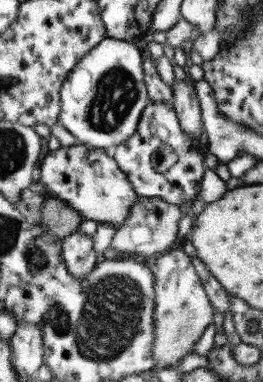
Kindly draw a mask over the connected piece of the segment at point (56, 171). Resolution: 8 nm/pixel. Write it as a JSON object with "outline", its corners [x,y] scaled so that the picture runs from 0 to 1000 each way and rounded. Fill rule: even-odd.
{"outline":[[[316,377],[232,382],[186,398],[144,437],[141,471],[179,490],[186,516],[243,524],[293,547],[319,573],[350,573],[369,584],[411,581],[449,594],[487,573],[502,539],[536,516],[430,414],[426,395],[338,387]]]}

